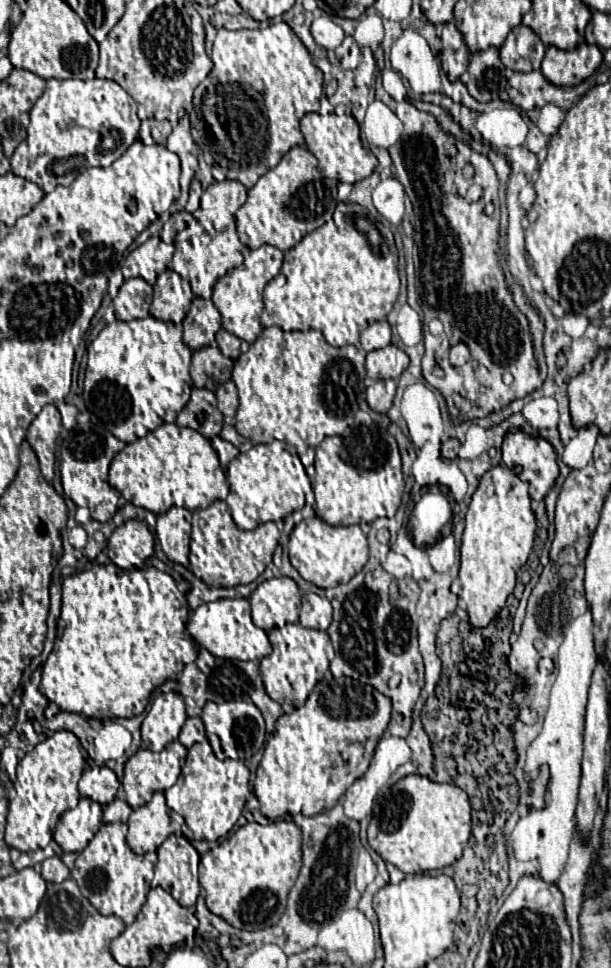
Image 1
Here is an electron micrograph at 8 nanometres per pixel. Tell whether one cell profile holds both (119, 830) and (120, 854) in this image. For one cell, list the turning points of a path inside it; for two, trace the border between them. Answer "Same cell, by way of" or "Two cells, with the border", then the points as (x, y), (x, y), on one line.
Same cell, by way of (118, 842)

